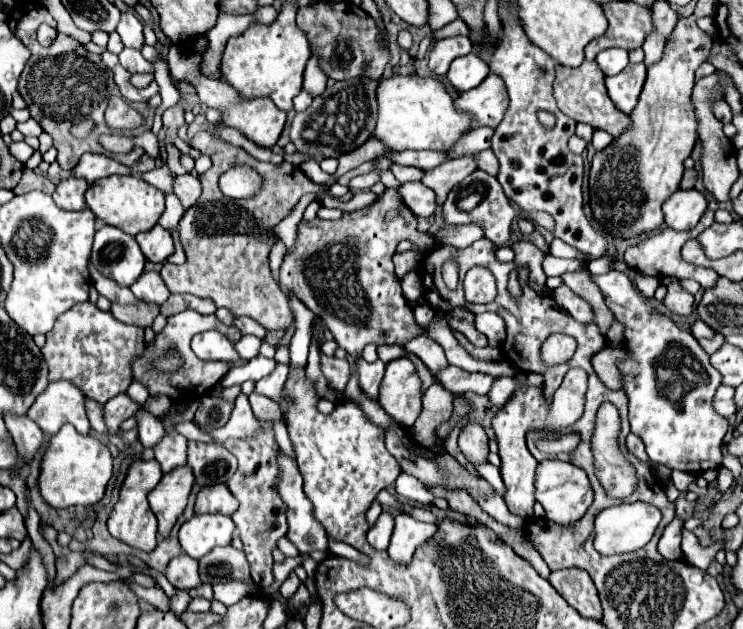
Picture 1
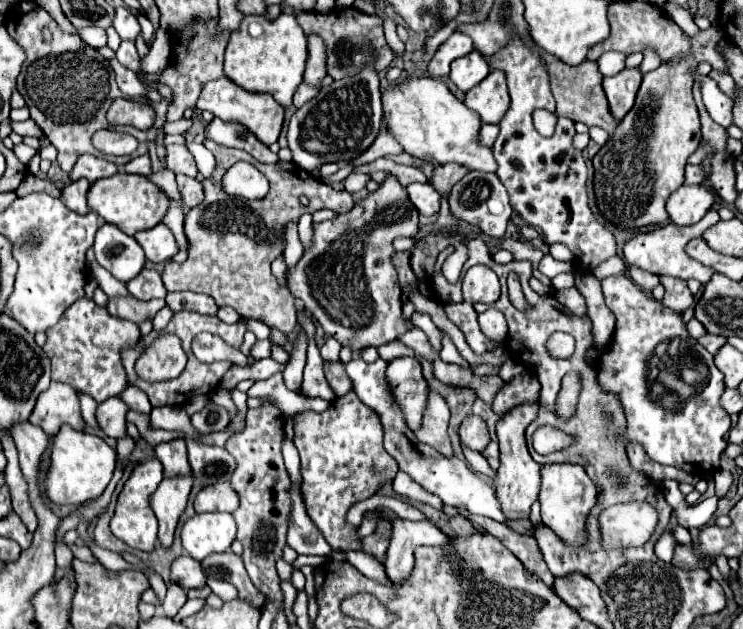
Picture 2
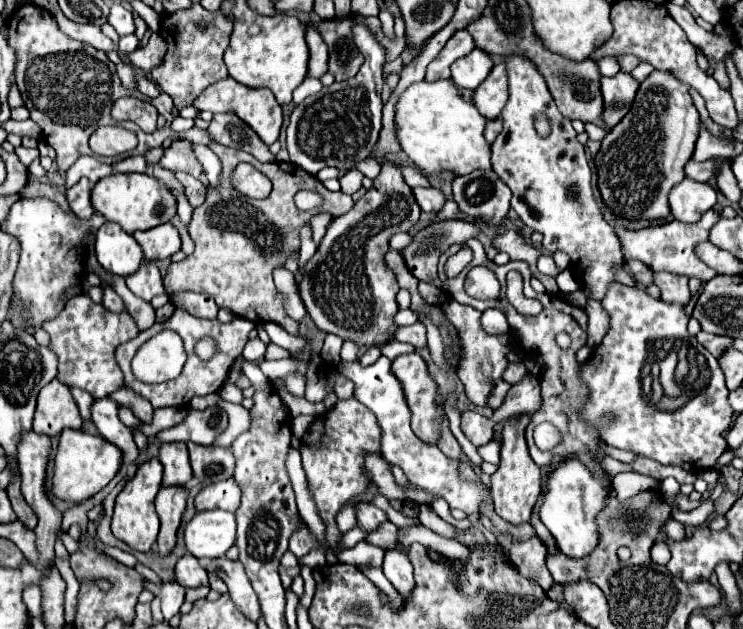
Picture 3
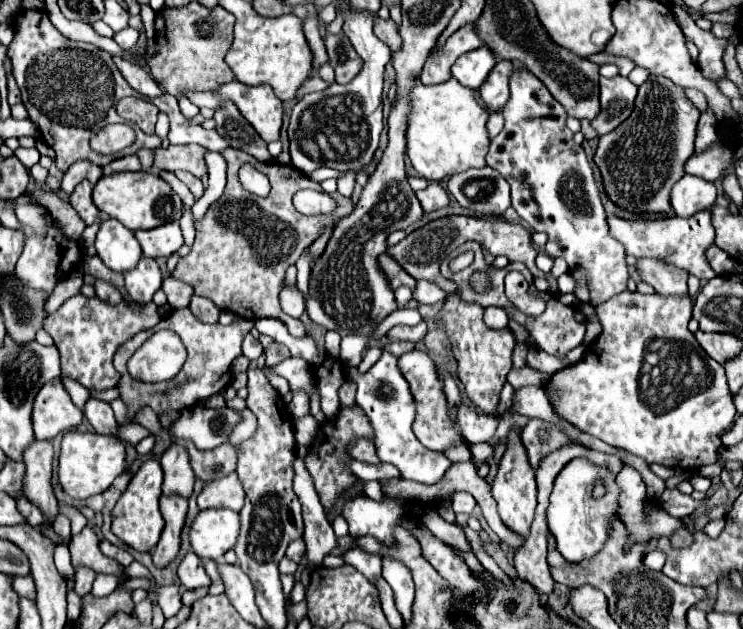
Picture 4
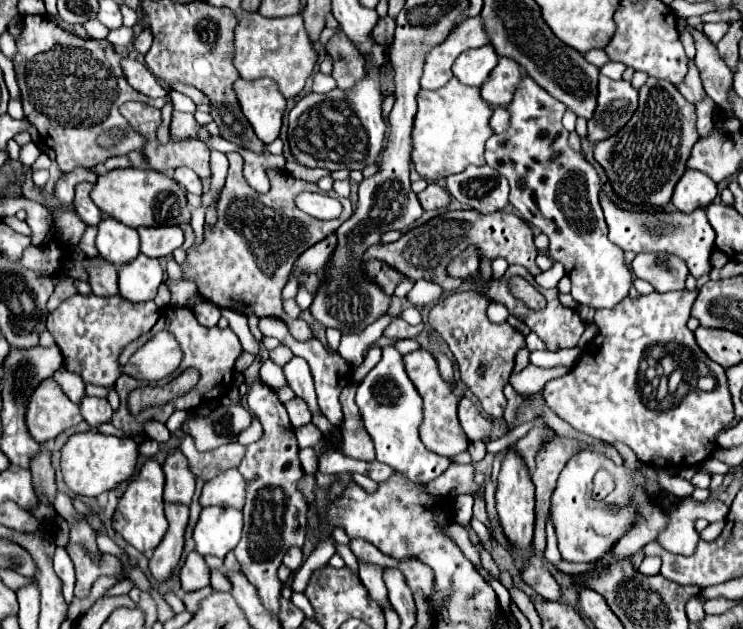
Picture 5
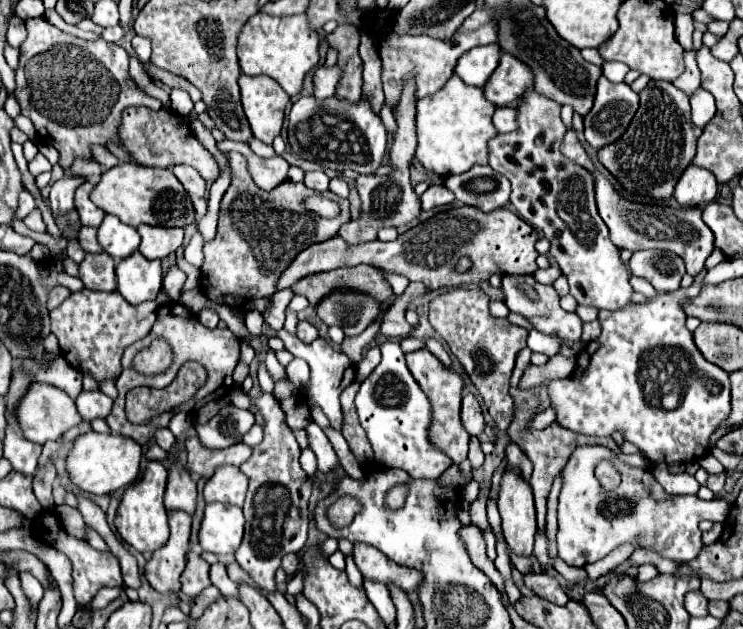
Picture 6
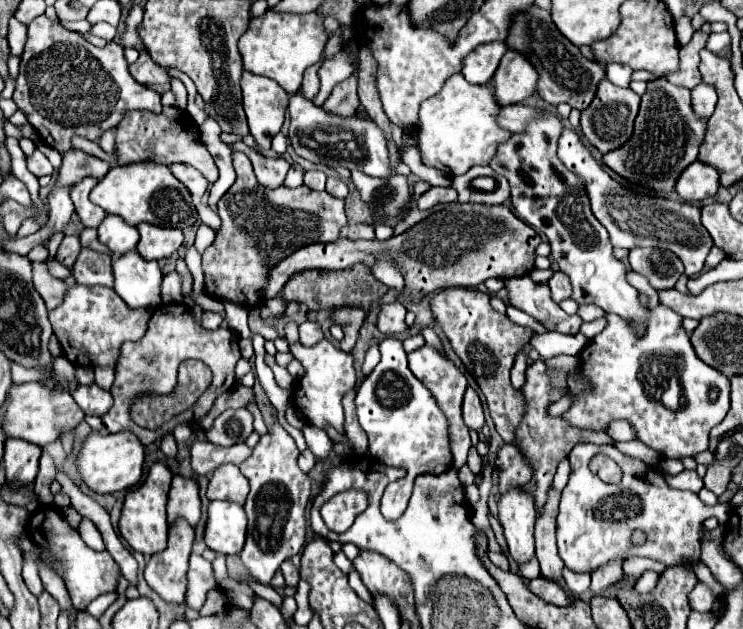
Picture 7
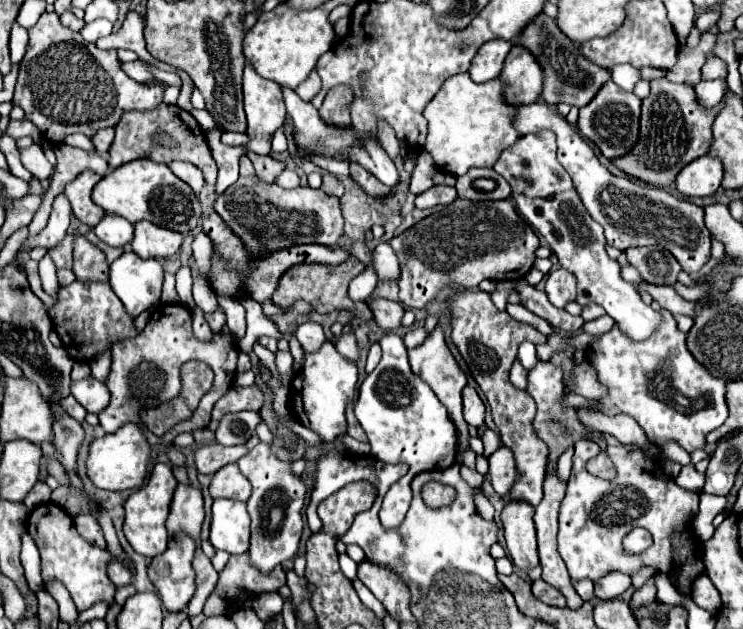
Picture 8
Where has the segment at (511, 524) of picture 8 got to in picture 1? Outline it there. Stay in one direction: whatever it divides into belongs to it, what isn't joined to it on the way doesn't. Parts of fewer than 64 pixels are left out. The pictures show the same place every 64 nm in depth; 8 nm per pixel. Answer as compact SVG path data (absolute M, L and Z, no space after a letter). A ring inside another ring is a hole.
M572 368L568 370L568 374L564 376L562 386L556 390L552 404L548 406L542 394L542 388L522 388L518 390L504 408L498 410L498 414L492 420L494 432L496 432L496 440L500 446L500 458L502 458L502 466L500 466L500 474L506 486L504 492L504 502L508 506L508 510L516 516L522 516L524 520L532 518L532 506L536 502L534 494L536 494L536 466L538 462L534 460L534 456L526 450L526 432L530 428L544 428L548 426L548 430L556 432L560 428L566 428L570 424L574 424L580 416L582 416L582 408L584 408L584 394L586 394L586 372L580 368Z

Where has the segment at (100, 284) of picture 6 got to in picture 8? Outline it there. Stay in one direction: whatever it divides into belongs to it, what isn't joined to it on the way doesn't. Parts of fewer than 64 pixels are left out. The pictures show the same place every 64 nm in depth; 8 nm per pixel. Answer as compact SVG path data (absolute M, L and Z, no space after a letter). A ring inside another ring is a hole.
M84 236L74 238L74 274L78 280L108 280L108 262L100 248Z

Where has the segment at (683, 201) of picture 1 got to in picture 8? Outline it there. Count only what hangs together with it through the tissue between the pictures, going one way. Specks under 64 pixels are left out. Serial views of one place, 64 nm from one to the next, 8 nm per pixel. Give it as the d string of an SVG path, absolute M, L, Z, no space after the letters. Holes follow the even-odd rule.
M706 154L680 170L680 174L676 176L676 188L684 196L710 196L720 188L722 176L724 168L720 158Z

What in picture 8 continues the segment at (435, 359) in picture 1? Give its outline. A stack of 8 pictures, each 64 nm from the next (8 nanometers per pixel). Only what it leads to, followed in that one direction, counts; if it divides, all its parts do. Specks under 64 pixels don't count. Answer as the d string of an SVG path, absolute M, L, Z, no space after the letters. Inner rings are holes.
M370 298L366 304L372 310L374 320L380 328L394 330L394 328L400 326L404 308L398 302L392 302L392 300L386 300L386 298Z

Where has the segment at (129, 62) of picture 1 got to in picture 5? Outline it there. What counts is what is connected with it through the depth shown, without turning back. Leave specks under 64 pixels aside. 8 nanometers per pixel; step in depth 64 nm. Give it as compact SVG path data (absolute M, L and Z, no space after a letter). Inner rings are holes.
M124 26L118 30L110 30L110 34L106 36L106 40L112 42L114 46L126 46L128 42L132 42L132 38L134 38L132 28L124 28Z

